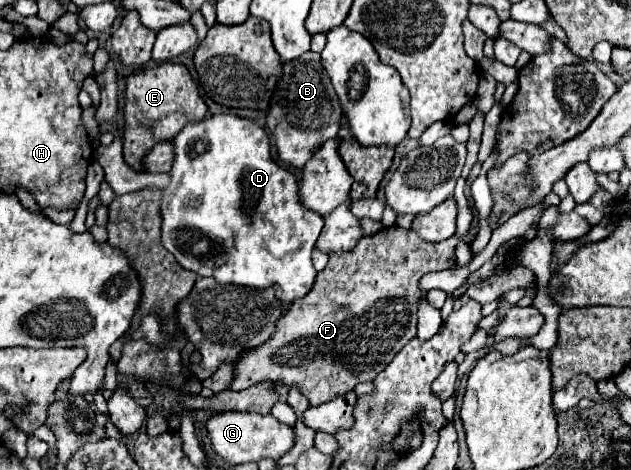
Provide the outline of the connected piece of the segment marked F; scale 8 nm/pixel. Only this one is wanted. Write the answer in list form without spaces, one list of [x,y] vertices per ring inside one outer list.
[[[392,226],[374,236],[364,236],[350,252],[332,254],[326,268],[318,272],[312,290],[298,298],[290,306],[288,314],[280,318],[274,338],[264,346],[240,356],[240,360],[234,364],[234,380],[230,390],[246,390],[262,380],[272,380],[276,384],[298,386],[308,398],[310,406],[320,406],[354,390],[354,386],[360,382],[374,380],[374,374],[382,372],[382,368],[386,368],[386,364],[390,364],[390,360],[402,350],[402,346],[416,336],[418,302],[426,296],[418,286],[420,278],[428,272],[450,268],[456,260],[454,250],[458,240],[472,244],[476,236],[478,234],[472,232],[466,232],[464,236],[454,234],[448,240],[432,244],[420,240],[420,236],[412,230]]]

